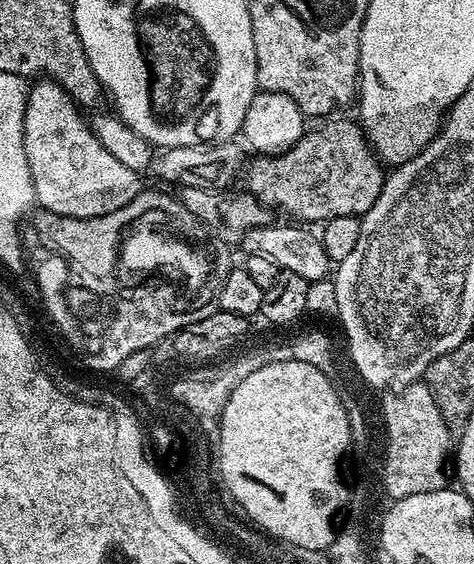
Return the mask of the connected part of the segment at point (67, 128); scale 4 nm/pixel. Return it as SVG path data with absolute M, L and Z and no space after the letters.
M40 78L29 87L24 115L24 149L26 162L30 162L30 178L34 186L36 204L43 211L53 212L66 220L93 220L122 210L142 191L141 173L122 166L112 157L106 146L94 136L91 123L84 120L85 113L72 101L63 86L53 80Z

